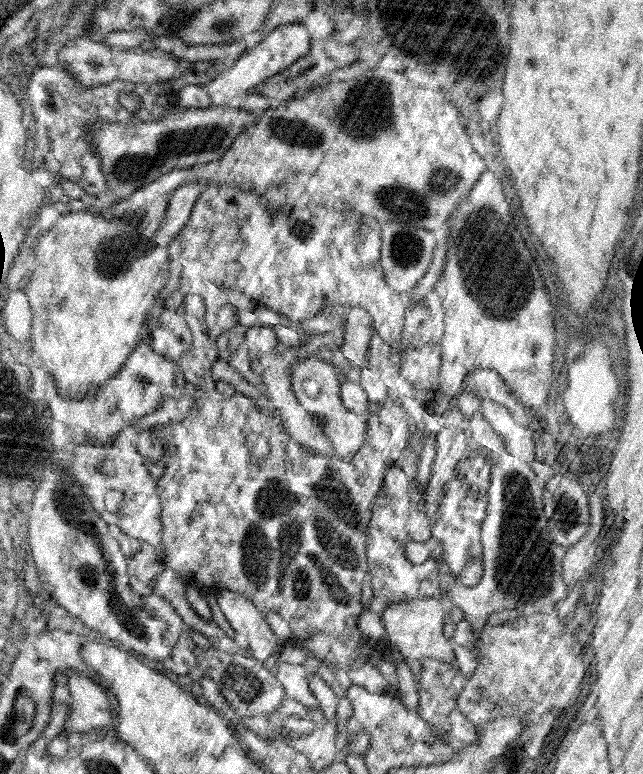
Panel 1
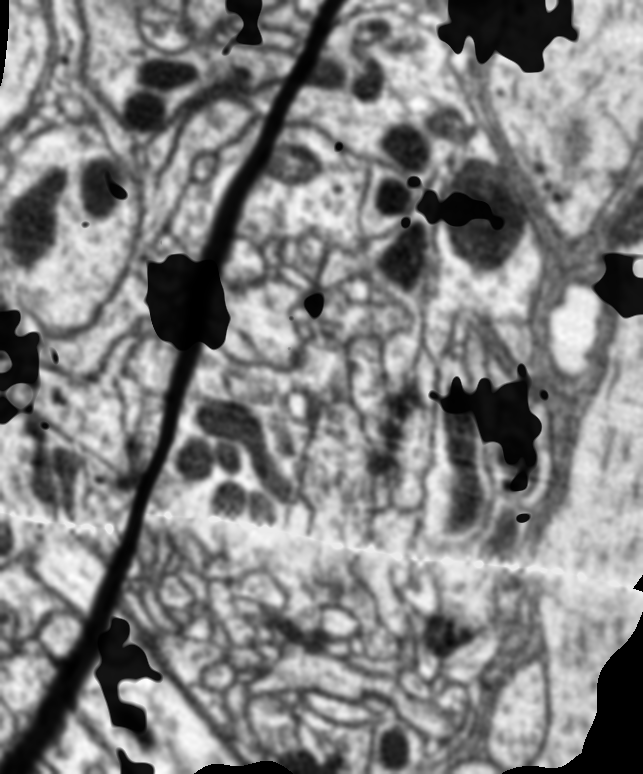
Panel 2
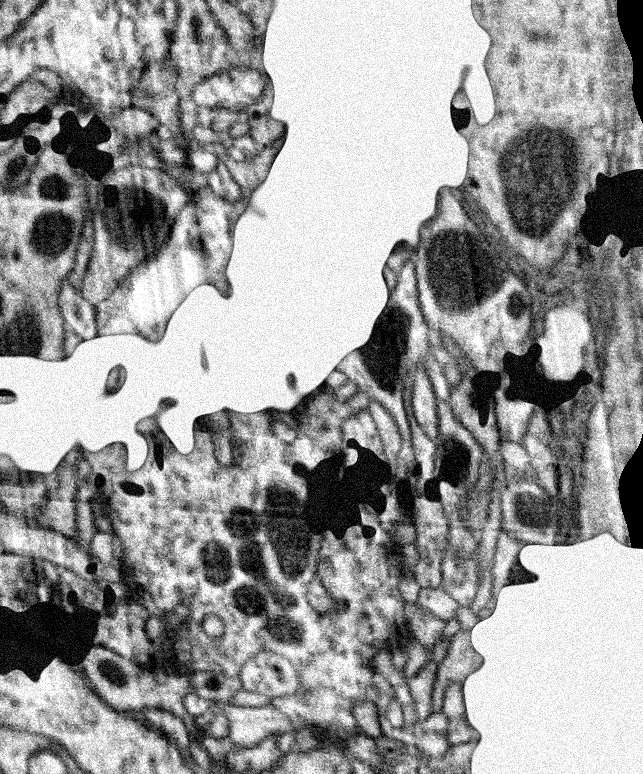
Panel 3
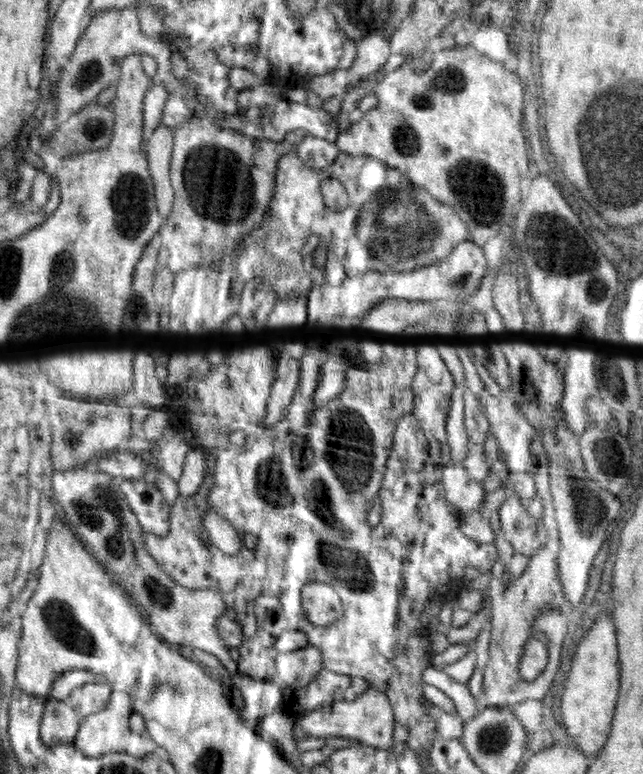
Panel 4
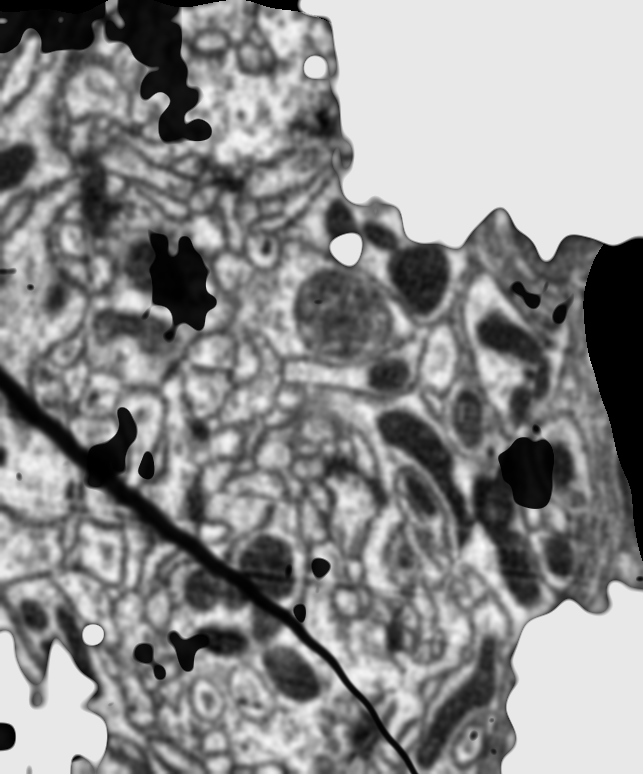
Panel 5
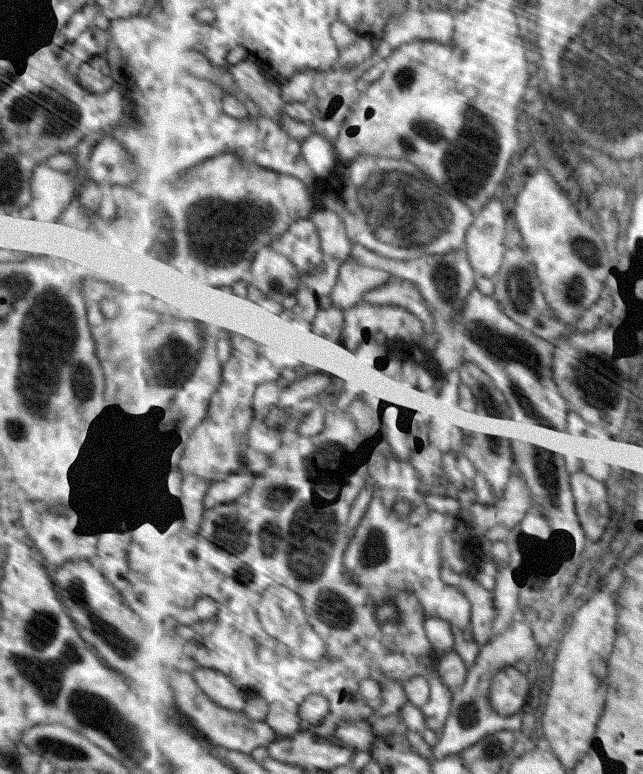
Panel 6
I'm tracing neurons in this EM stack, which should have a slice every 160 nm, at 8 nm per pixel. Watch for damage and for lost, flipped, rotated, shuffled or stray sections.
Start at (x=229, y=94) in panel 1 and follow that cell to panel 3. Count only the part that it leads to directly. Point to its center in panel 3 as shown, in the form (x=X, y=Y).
(x=234, y=90)

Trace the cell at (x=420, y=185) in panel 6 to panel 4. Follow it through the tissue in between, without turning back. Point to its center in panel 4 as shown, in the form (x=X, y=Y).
(x=390, y=224)

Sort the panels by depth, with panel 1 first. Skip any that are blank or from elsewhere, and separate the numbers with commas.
1, 2, 3, 4, 5, 6

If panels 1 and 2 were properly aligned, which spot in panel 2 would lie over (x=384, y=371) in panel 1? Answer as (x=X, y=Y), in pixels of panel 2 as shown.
(x=354, y=318)

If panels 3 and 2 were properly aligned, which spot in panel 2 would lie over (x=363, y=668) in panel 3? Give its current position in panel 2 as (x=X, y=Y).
(x=350, y=584)

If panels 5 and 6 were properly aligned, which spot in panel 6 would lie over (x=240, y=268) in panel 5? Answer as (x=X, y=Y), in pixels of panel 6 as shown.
(x=291, y=159)

